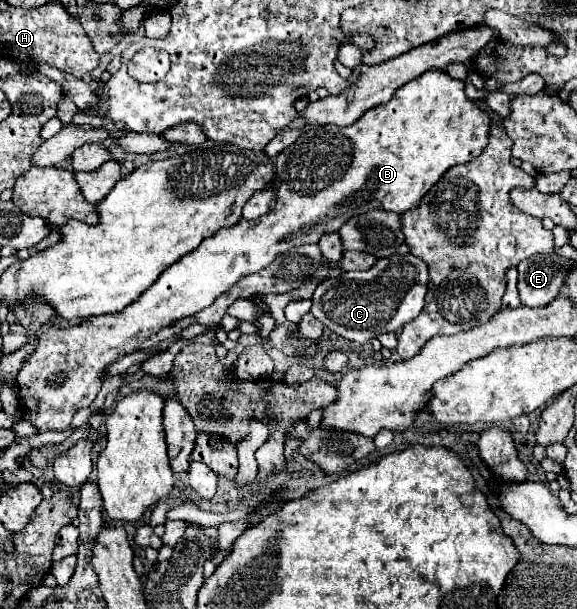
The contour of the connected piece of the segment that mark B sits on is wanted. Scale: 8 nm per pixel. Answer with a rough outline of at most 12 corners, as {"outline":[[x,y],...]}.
{"outline":[[428,71],[276,157],[278,199],[168,267],[122,313],[50,327],[18,375],[40,433],[100,371],[276,255],[398,215],[488,145]]}

